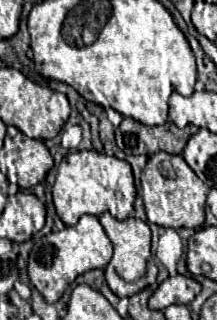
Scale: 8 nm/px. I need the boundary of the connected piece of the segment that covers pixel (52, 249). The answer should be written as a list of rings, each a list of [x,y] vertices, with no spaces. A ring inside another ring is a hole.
[[[84,215],[72,227],[64,227],[62,231],[52,231],[46,237],[34,241],[28,259],[28,277],[30,283],[40,291],[46,303],[56,303],[66,287],[82,273],[92,269],[102,269],[112,259],[112,243],[104,233],[98,217]]]

